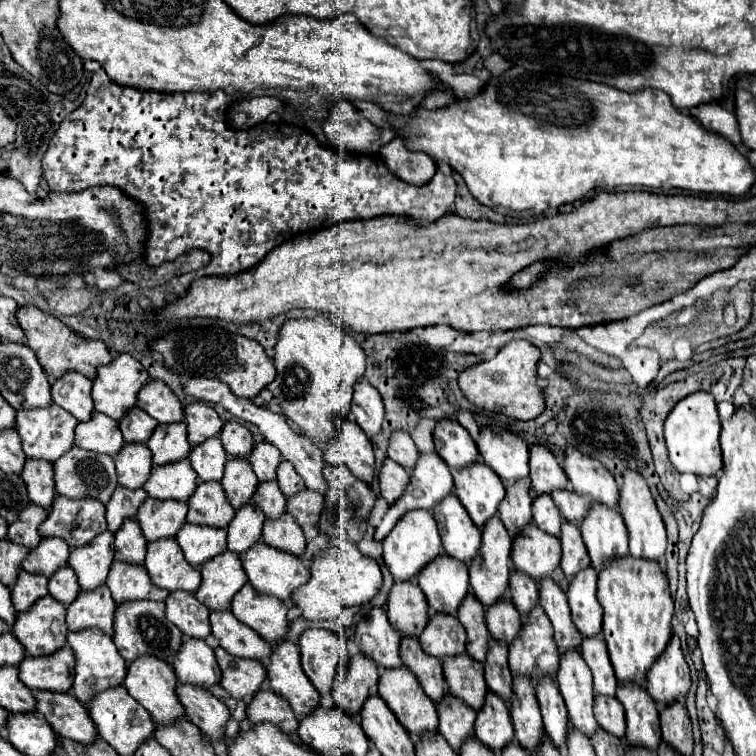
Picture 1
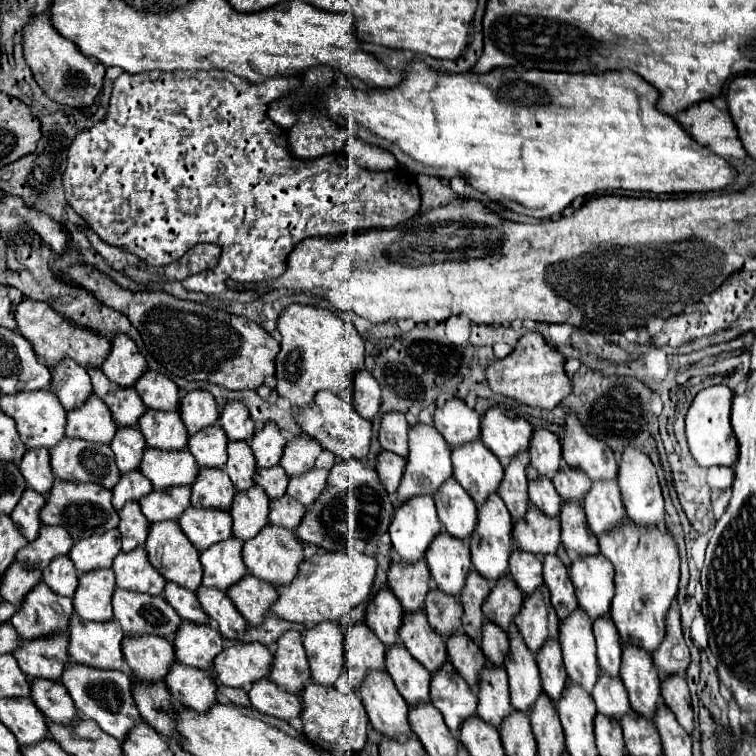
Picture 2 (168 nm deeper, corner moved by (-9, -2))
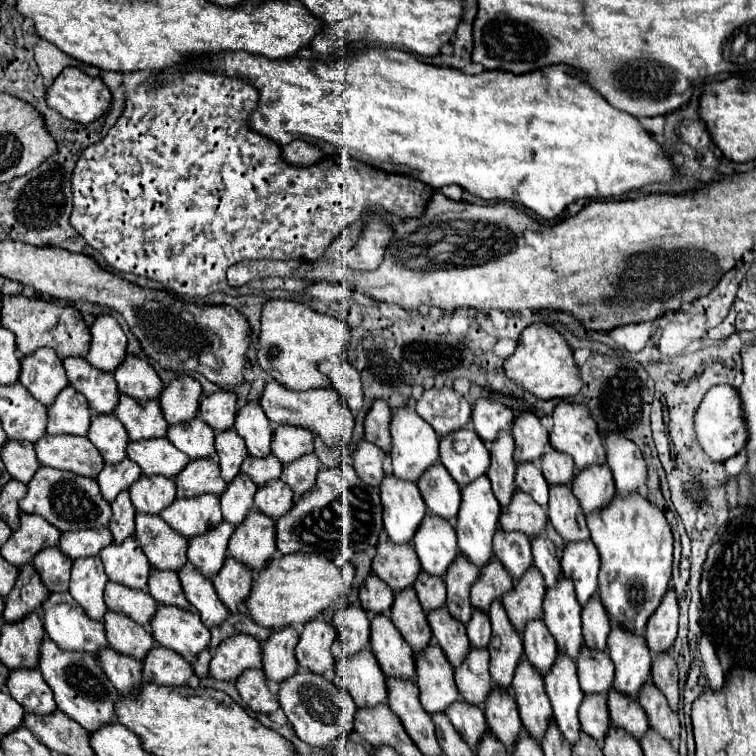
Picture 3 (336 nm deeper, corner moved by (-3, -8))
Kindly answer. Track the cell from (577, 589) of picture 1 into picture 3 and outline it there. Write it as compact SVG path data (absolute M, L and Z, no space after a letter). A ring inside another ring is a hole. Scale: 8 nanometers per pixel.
M583 540L581 544L565 544L561 568L563 574L573 580L579 604L585 604L597 592L599 564L599 552L591 540Z

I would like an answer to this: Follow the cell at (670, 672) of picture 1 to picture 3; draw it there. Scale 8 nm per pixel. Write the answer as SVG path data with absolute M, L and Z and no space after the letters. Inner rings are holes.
M671 586L669 592L665 594L665 600L661 600L657 612L653 612L647 624L645 640L653 654L665 652L673 646L677 636L677 616L679 616L679 606L677 606L675 590Z

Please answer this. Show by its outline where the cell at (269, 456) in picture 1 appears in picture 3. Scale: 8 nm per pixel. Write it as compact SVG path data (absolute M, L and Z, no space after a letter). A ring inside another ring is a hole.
M249 400L245 406L237 410L237 420L235 420L235 430L239 436L245 440L247 450L251 456L267 456L271 438L273 438L273 428L271 422L267 420L265 412L255 400Z

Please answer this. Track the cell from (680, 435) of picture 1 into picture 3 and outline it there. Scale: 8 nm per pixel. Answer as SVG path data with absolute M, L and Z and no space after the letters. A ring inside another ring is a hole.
M725 384L713 386L705 394L705 398L695 414L695 430L697 430L697 440L703 448L703 452L707 456L711 456L713 460L723 462L723 460L735 456L739 450L743 450L747 432L745 432L745 420L741 420L741 398L737 396L737 388L725 386Z

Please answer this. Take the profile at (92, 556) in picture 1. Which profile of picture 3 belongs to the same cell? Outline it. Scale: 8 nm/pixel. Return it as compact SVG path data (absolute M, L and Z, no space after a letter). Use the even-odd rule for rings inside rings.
M85 528L81 532L63 532L59 540L59 548L71 560L83 556L97 556L101 548L109 546L113 536L107 528Z

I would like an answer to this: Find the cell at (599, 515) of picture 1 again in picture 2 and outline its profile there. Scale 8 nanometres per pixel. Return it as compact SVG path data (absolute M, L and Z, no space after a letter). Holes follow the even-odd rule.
M595 482L587 492L583 508L595 536L615 530L627 520L617 482Z

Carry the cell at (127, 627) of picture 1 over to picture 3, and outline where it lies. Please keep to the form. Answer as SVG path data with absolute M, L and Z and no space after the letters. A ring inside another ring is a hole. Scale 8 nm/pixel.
M107 582L105 586L105 604L109 610L127 614L147 630L157 610L157 602L149 596L149 592L145 590L137 592L137 590L125 588L123 584L113 584L113 582Z

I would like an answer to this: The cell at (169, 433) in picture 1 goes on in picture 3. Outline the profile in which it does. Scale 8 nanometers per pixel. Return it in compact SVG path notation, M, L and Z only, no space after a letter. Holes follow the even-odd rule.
M121 394L121 400L117 402L117 408L113 414L125 426L129 440L161 438L167 434L167 428L169 428L157 400L137 404L137 400Z

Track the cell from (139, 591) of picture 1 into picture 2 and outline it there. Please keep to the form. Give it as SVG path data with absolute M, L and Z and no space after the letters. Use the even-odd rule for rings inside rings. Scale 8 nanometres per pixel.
M145 548L119 552L113 560L113 572L117 576L117 588L123 590L159 596L167 584L167 580L149 564Z

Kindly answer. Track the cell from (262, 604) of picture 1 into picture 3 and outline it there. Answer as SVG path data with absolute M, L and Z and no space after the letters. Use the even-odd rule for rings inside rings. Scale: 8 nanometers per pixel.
M227 556L221 572L217 572L211 582L221 602L229 606L231 612L239 612L241 604L245 602L245 596L249 596L253 572L251 568L245 568L239 560L233 560L233 556Z

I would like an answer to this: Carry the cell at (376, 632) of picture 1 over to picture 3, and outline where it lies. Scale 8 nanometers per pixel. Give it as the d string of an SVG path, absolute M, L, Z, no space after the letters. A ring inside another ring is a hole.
M371 572L359 588L359 600L361 600L361 606L371 616L385 614L393 604L393 590L379 576L373 576Z

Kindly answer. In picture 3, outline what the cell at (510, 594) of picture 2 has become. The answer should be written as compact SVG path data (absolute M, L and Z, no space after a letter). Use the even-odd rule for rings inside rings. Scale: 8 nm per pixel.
M493 558L489 562L489 568L483 568L477 584L473 584L471 588L471 604L477 610L487 612L489 604L493 600L501 600L505 592L509 592L513 588L513 578L509 576L509 572L505 572L503 564Z

